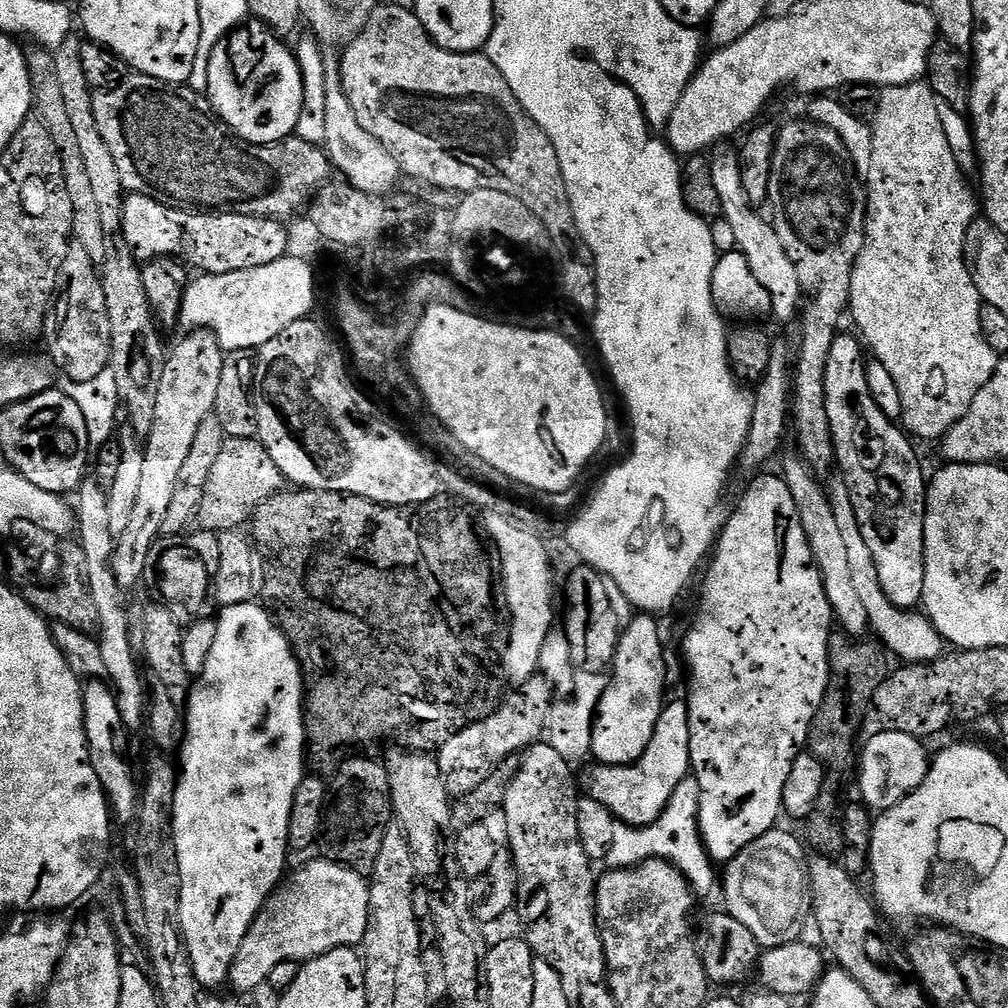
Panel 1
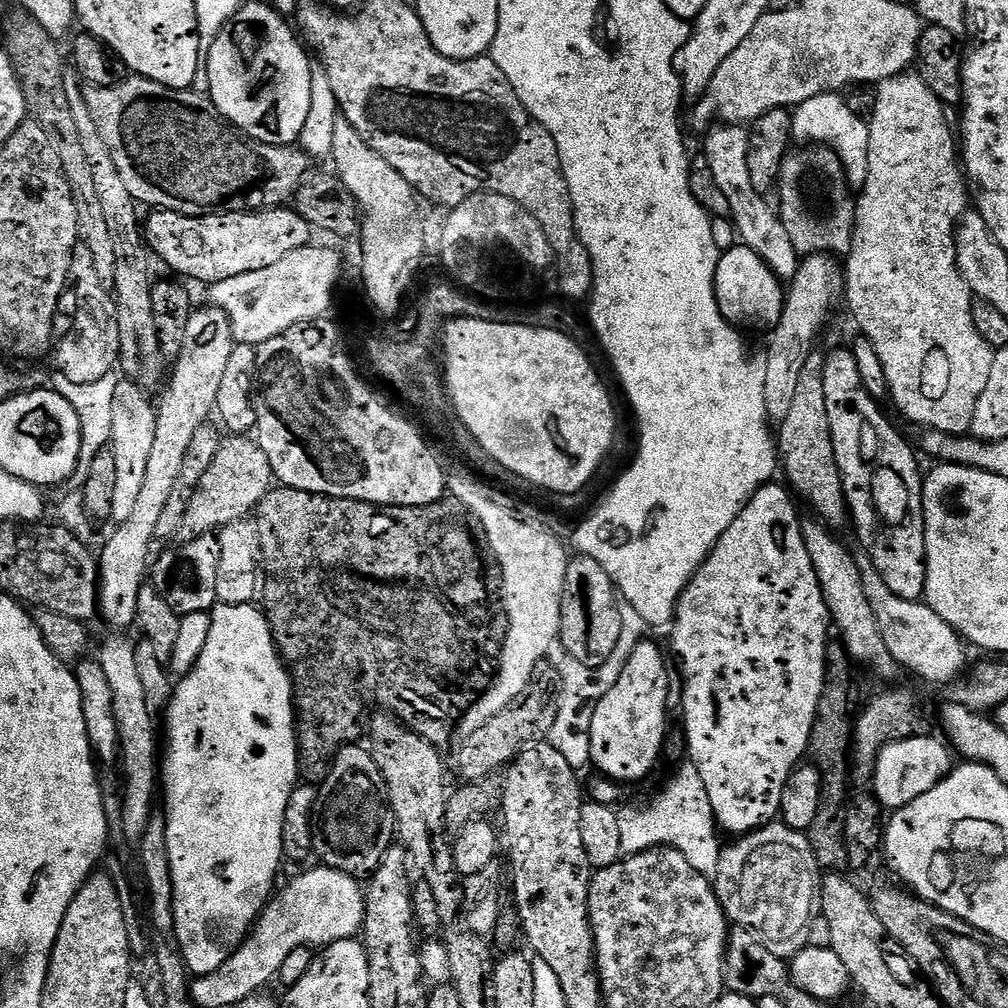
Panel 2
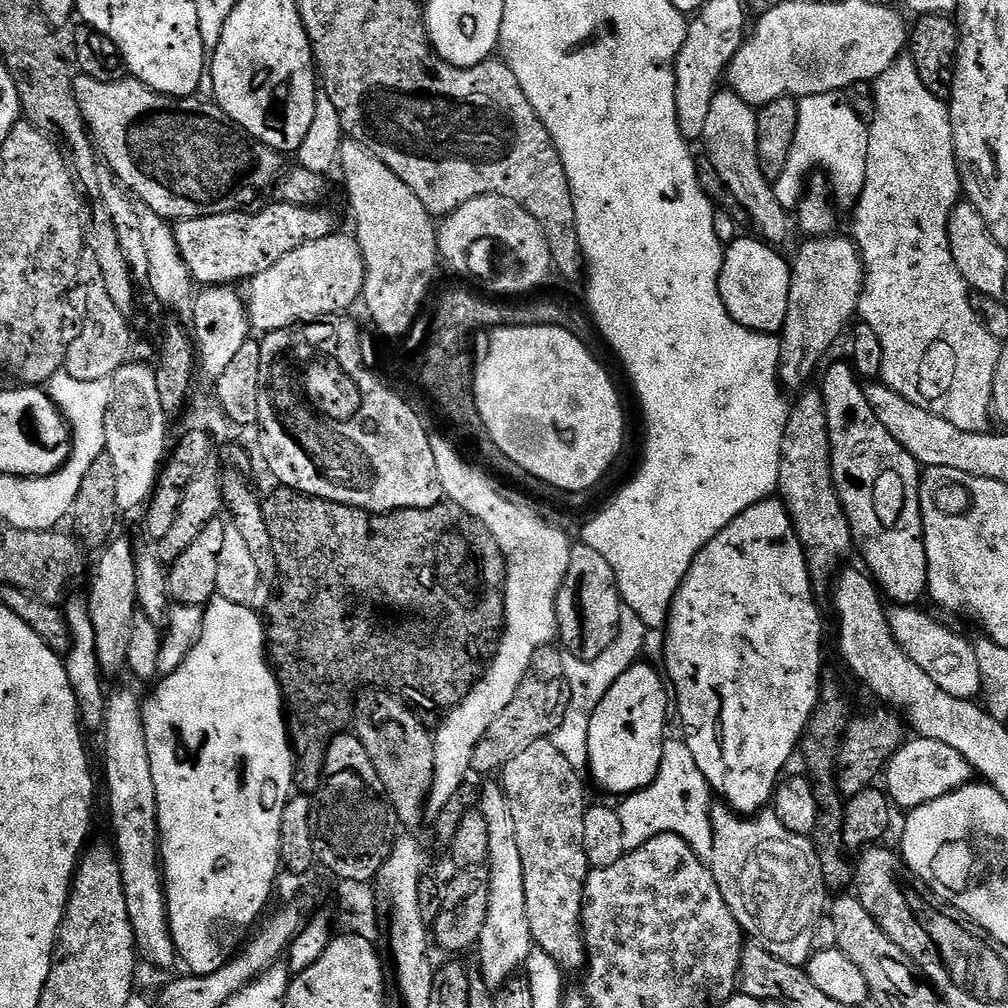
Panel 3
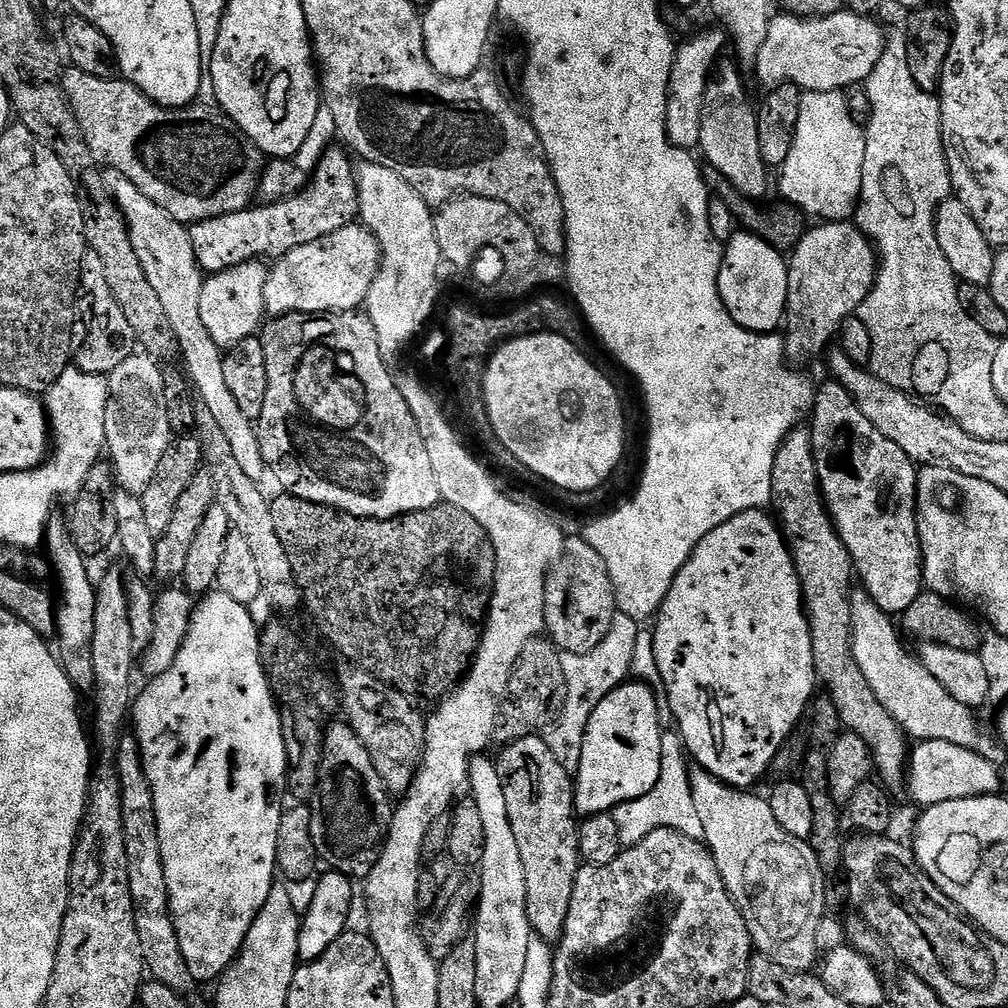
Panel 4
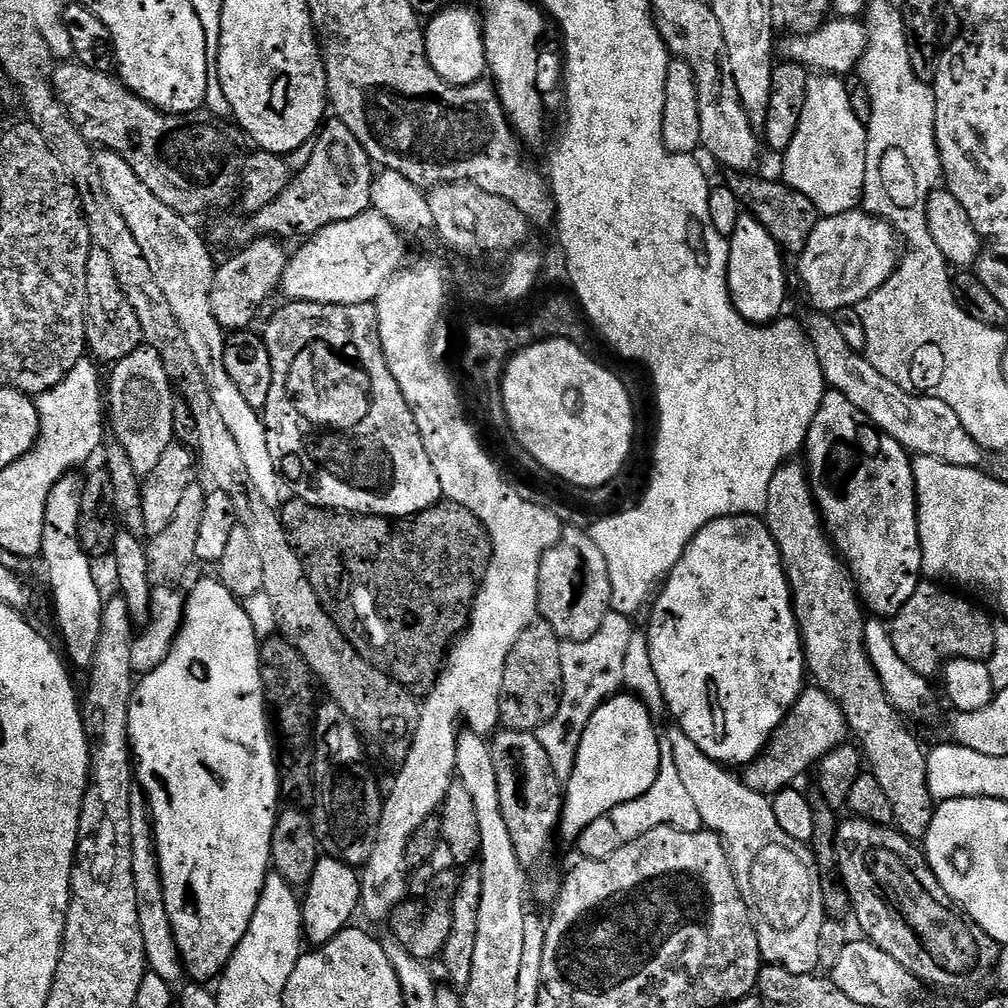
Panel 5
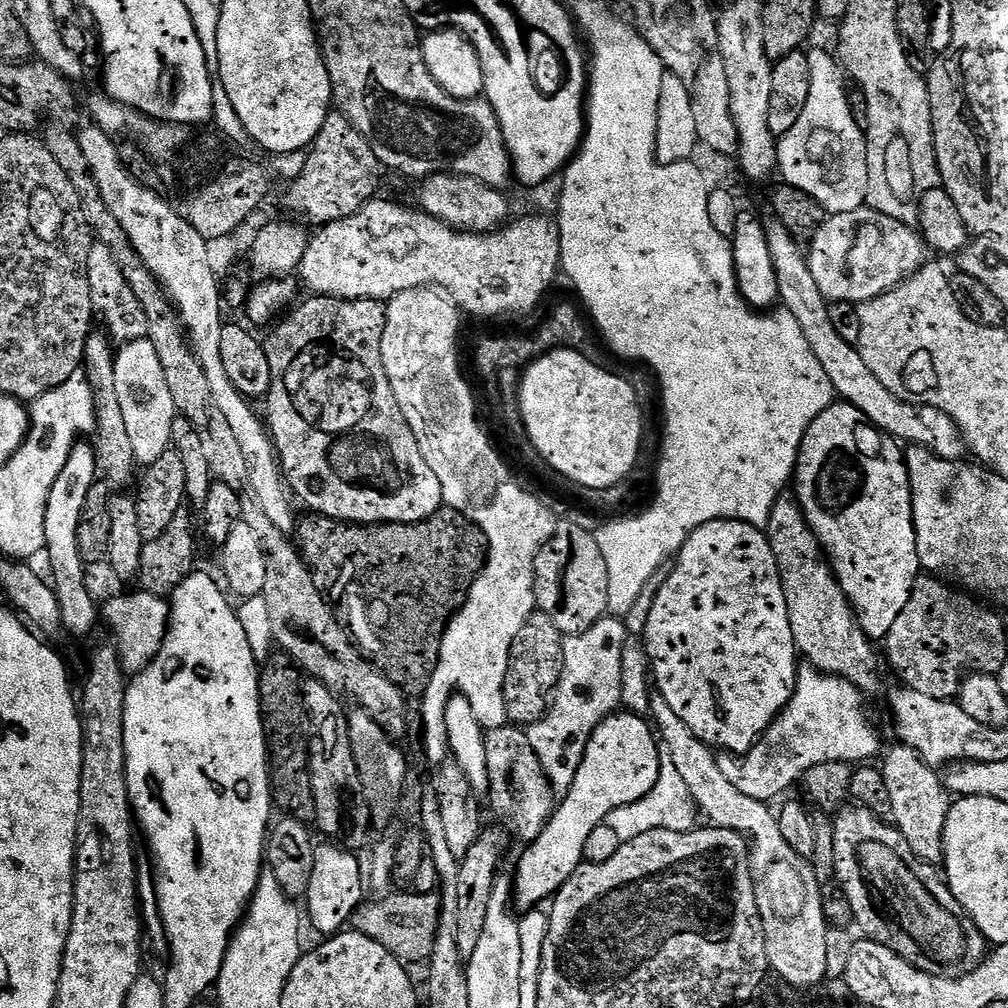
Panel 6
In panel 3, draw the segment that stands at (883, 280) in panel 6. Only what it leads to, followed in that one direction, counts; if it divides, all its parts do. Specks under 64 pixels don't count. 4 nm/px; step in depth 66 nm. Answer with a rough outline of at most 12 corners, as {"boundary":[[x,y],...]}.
{"boundary":[[847,235],[791,261],[776,370],[800,390],[853,323],[864,289]]}

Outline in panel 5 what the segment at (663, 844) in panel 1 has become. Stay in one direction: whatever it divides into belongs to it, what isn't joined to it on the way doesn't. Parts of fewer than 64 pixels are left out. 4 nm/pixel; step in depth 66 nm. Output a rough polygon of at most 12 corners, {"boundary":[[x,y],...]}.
{"boundary":[[660,750],[660,777],[610,815],[625,842],[650,830],[702,828],[698,806]]}

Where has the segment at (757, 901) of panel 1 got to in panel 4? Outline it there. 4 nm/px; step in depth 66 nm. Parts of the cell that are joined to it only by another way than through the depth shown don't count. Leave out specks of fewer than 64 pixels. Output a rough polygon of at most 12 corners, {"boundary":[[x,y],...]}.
{"boundary":[[699,766],[703,843],[755,951],[812,972],[826,915],[811,843]]}

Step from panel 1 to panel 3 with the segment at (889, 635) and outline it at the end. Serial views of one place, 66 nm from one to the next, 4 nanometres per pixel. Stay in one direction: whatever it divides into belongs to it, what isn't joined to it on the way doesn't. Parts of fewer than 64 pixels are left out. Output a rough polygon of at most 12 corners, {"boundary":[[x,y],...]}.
{"boundary":[[916,606],[887,609],[898,646],[946,694],[984,687],[973,641]]}

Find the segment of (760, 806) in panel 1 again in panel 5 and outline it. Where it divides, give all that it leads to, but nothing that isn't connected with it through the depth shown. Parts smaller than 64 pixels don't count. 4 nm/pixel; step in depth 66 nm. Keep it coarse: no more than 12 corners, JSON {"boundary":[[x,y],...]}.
{"boundary":[[759,515],[702,526],[646,629],[667,715],[747,766],[806,687]]}

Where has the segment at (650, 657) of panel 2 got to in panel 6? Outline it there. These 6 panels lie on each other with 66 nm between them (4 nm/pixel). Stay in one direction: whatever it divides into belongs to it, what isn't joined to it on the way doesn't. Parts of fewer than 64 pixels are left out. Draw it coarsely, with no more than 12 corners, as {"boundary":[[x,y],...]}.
{"boundary":[[617,710],[593,730],[569,792],[514,871],[531,912],[576,864],[572,840],[660,777],[653,725]]}

